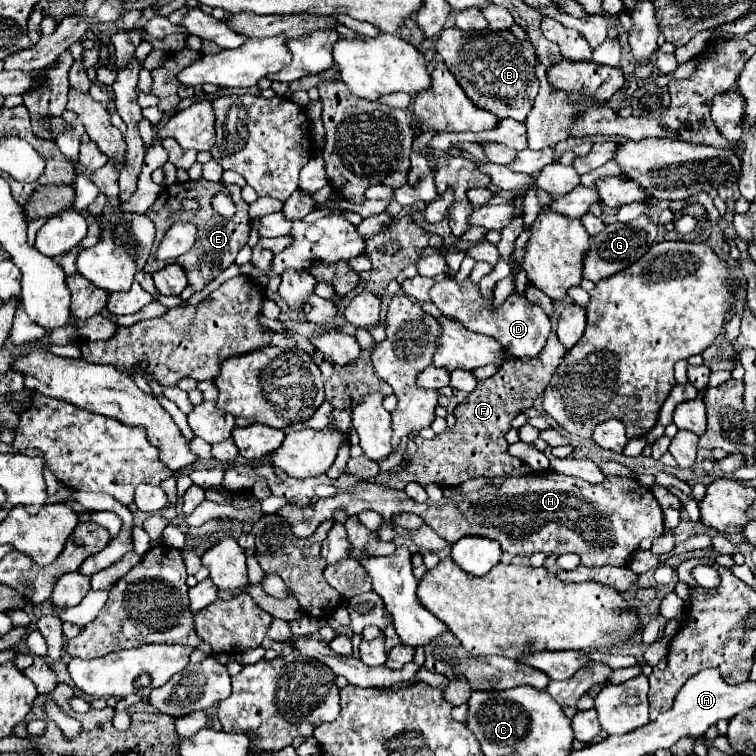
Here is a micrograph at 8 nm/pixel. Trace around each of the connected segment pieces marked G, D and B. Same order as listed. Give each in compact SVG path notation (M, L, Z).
M642 215L630 223L608 225L600 235L590 239L590 251L584 259L584 279L598 283L634 265L652 247L652 243L656 241L656 235L658 235L658 229L648 215Z
M446 279L446 281L438 281L432 291L430 297L434 301L434 305L448 317L458 319L466 329L474 331L474 333L484 333L494 337L502 347L506 347L506 351L512 357L536 357L548 339L550 333L550 319L546 317L546 313L530 303L526 297L512 293L494 313L490 311L490 301L484 301L480 297L478 285L474 285L470 279L456 283L454 279Z
M452 27L444 29L438 37L436 51L476 107L500 119L512 117L516 121L524 121L528 111L532 111L538 79L534 75L534 47L528 39L518 41L510 31L470 35Z

